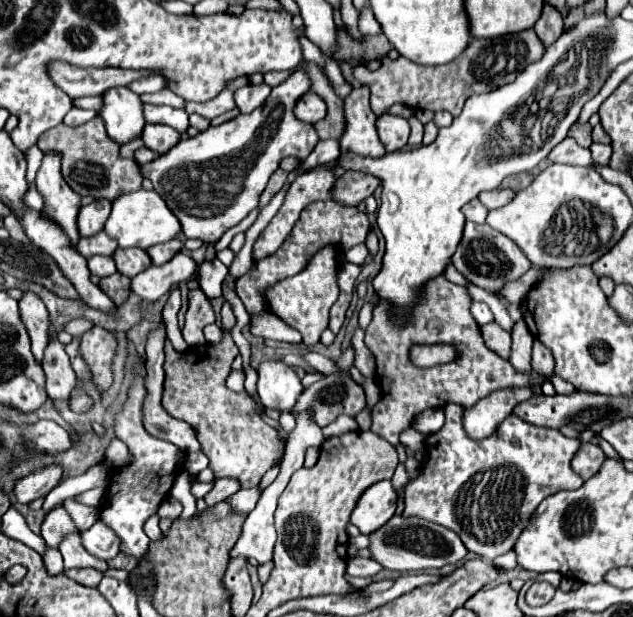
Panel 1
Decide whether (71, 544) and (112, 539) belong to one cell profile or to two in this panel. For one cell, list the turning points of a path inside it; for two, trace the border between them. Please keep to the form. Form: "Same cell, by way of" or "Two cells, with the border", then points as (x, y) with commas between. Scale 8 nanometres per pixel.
Two cells, with the border (81, 532), (82, 543), (83, 546), (86, 547), (87, 552), (89, 552), (89, 554), (95, 555), (97, 558), (107, 561)

